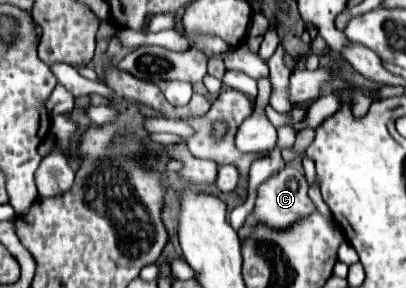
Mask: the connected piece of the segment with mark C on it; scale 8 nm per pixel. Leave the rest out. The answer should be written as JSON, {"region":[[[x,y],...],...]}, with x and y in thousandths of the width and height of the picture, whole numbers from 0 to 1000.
{"region":[[[700,580],[675,622],[660,635],[645,635],[631,663],[631,712],[626,712],[626,747],[645,781],[660,781],[665,795],[695,802],[700,788],[724,781],[729,767],[778,740],[778,712],[759,684],[759,635],[749,601],[739,601],[724,580]]]}

